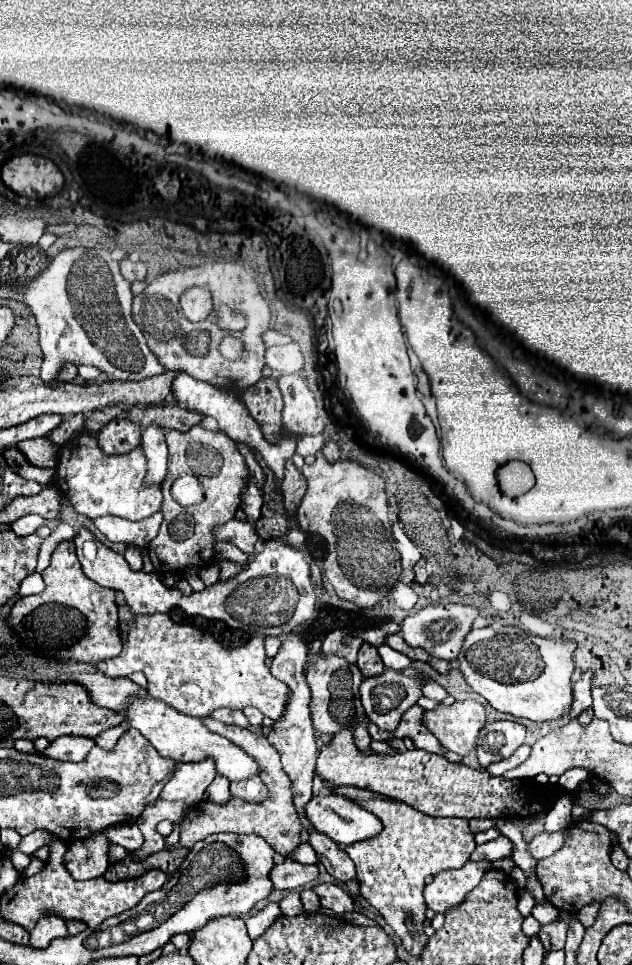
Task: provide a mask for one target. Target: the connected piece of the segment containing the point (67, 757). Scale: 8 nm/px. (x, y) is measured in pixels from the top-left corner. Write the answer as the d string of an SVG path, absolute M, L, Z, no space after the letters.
M58 737L40 755L58 761L84 761L84 757L94 745L96 741L90 737Z

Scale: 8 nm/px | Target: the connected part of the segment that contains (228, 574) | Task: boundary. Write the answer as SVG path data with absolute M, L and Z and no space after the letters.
M222 561L222 563L220 563L220 581L232 579L232 577L238 575L242 569L244 569L244 567L240 567L240 565L234 565L234 563L230 563L230 561Z

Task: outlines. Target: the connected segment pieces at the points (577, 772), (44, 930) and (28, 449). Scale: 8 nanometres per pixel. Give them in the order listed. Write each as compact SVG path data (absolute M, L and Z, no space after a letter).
M572 769L572 771L566 771L564 775L560 775L560 785L566 789L566 791L572 791L572 789L576 789L582 781L586 781L588 779L588 771L586 769Z
M54 915L40 917L36 927L30 931L30 947L46 949L50 945L50 941L58 939L58 937L68 937L66 921L60 917L54 917Z
M40 437L40 439L28 439L28 441L20 443L20 451L26 455L26 459L34 467L56 469L56 461L58 461L60 447L54 445L52 441L44 439L44 437Z

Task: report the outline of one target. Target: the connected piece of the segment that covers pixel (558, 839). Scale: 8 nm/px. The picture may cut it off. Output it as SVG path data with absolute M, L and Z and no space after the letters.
M568 827L556 831L556 833L540 833L536 835L530 843L528 843L528 851L534 859L544 859L544 857L550 857L552 853L556 853L558 849L562 849L564 841L566 841L566 835L568 835Z

